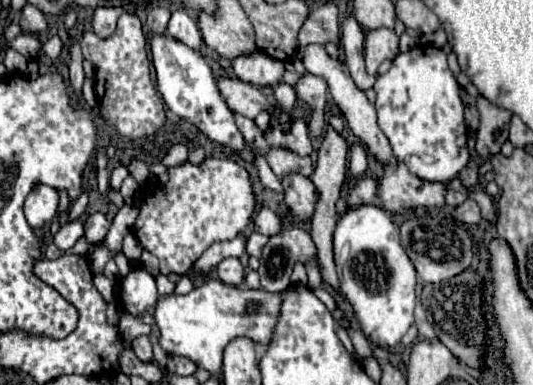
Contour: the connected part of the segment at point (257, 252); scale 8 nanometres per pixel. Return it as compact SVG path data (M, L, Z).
M253 231L251 237L247 239L247 253L253 255L253 257L261 257L261 249L263 249L263 245L267 243L267 239L269 239L267 235Z

